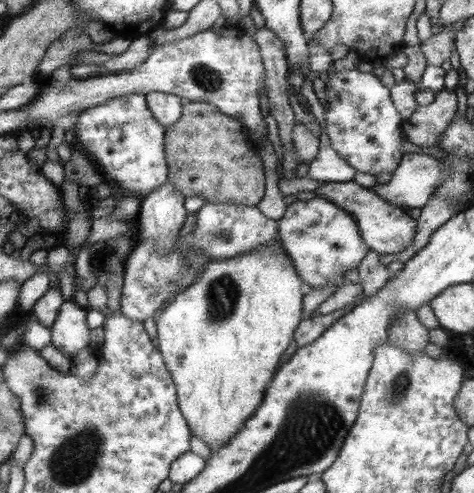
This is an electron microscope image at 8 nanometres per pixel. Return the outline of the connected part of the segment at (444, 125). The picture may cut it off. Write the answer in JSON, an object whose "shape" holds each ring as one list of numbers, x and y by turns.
{"shape":[[447,86,435,93,434,101,419,105,414,114,404,121,404,139,419,147,434,148,442,132,448,130,450,119,458,114,458,94]]}

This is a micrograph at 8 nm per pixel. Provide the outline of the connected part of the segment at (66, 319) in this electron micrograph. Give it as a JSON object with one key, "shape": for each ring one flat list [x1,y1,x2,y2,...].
{"shape":[[65,301,58,313,57,320,52,325,51,343,65,356,74,359,81,350,89,347,90,330,89,324,86,324,86,312,80,308,80,305,74,301]]}

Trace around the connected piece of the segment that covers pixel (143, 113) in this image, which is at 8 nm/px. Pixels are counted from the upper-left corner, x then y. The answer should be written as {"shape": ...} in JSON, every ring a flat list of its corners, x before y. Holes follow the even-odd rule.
{"shape":[[125,94,82,111,82,116,76,118,76,126,69,140,73,148,88,155,106,184,120,185,124,197,142,200,158,191,169,179,168,160,165,158,165,128,154,118,145,94],[116,128,122,131,120,139,111,142,108,134]]}

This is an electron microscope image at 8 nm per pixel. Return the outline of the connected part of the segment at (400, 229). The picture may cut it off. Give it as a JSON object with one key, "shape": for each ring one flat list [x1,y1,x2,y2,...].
{"shape":[[332,182,324,183,318,191,314,191,316,197,324,198,328,202,334,202,347,211,350,211,361,228,361,234,365,239,367,248,377,252,381,257,389,254,398,254,406,251,412,244,417,233,417,220,410,217,400,207,392,206,380,199,374,191,356,184,356,182]]}

